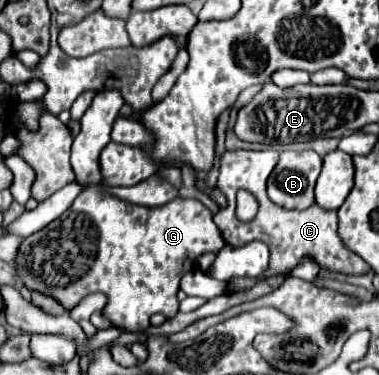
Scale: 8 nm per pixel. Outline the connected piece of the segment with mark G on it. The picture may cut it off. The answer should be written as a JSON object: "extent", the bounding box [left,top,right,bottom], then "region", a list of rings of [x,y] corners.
{"extent":[16,89,226,331],"region":[[[118,89],[98,91],[92,105],[80,119],[82,131],[74,139],[72,145],[72,169],[76,173],[76,181],[88,181],[86,187],[80,191],[76,201],[70,205],[66,213],[62,213],[56,221],[46,225],[42,231],[24,239],[20,245],[20,253],[16,257],[16,267],[20,273],[20,283],[28,289],[36,289],[44,295],[52,295],[64,307],[74,307],[80,303],[82,297],[88,293],[102,291],[108,295],[108,305],[104,313],[110,315],[124,315],[124,325],[120,329],[126,331],[144,331],[150,327],[150,317],[154,313],[174,313],[178,309],[178,285],[184,273],[194,269],[194,259],[206,251],[220,251],[226,243],[212,221],[212,213],[196,199],[180,199],[160,205],[160,207],[144,207],[122,201],[110,193],[106,193],[98,181],[102,181],[100,173],[100,151],[110,143],[112,125],[124,105],[124,97]]]}

